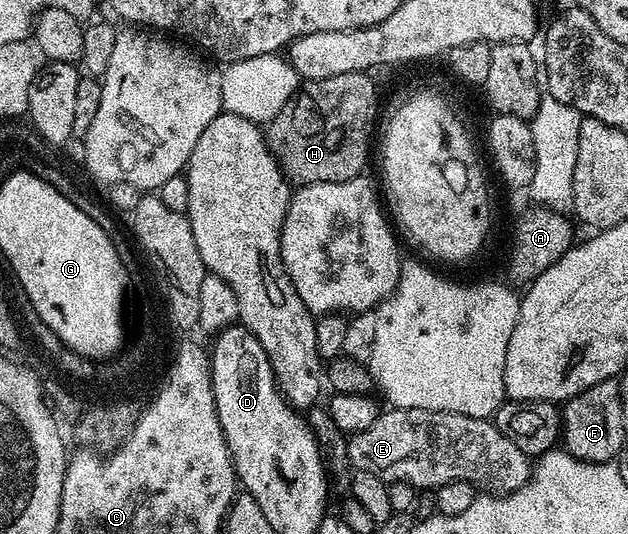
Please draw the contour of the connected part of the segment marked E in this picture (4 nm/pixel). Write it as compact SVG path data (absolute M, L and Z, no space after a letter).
M389 408L380 413L368 430L354 433L348 439L348 456L356 471L377 474L388 482L406 480L419 490L434 490L446 482L467 481L476 486L486 484L486 489L496 495L507 495L531 479L533 464L529 456L497 430L494 421L483 418L471 412Z

